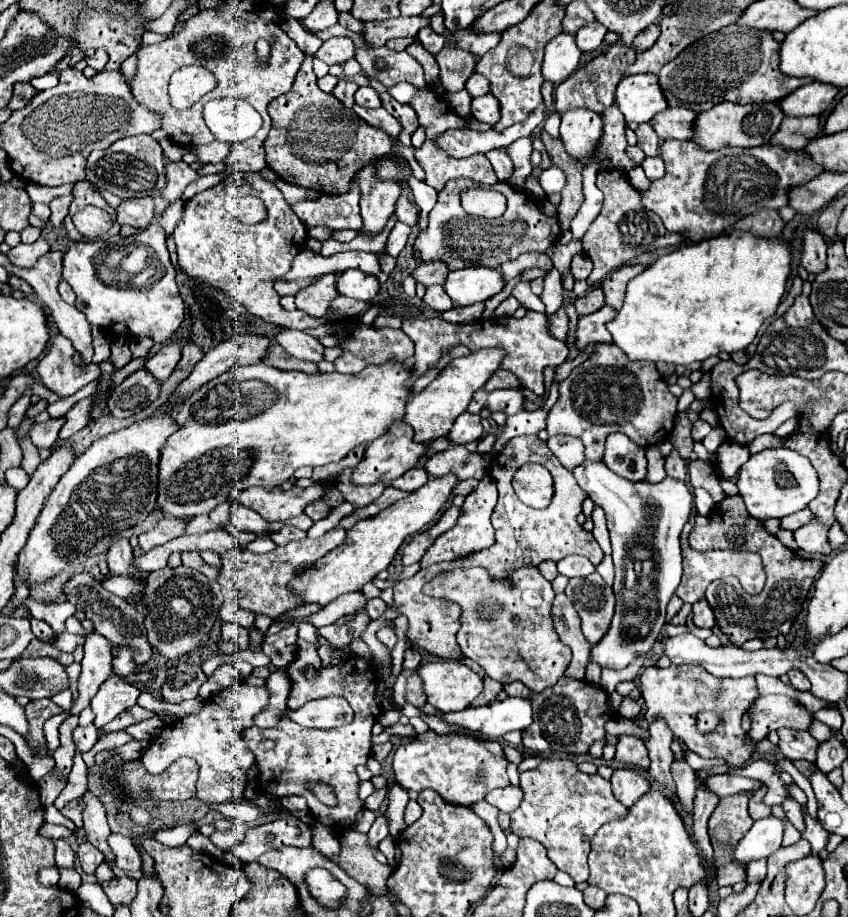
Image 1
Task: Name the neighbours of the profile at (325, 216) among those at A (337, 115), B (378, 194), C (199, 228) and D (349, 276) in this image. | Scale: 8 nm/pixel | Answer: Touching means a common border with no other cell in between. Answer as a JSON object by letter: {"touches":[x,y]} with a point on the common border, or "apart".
{"A":{"touches":[339,194]},"B":{"touches":[359,204]},"C":{"touches":[297,216]},"D":"apart"}

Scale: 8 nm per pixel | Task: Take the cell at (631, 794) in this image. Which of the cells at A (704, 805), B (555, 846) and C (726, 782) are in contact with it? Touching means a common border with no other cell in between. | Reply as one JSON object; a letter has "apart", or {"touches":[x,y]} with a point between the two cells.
{"A":"apart","B":{"touches":[615,796]},"C":"apart"}

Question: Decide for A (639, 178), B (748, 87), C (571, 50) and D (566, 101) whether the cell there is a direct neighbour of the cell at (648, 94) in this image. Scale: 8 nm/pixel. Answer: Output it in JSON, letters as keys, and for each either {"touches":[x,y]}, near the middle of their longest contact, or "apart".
{"A":"apart","B":{"touches":[662,90]},"C":"apart","D":{"touches":[615,89]}}

